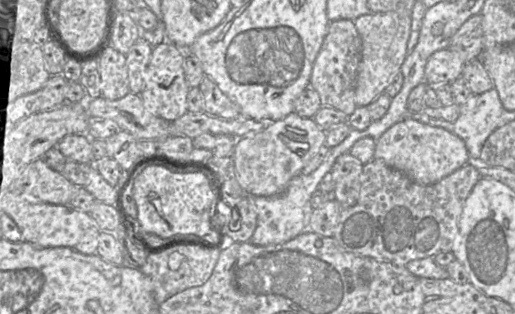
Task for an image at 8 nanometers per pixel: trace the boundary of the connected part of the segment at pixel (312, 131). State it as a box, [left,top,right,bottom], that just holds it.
[233,112,326,196]

